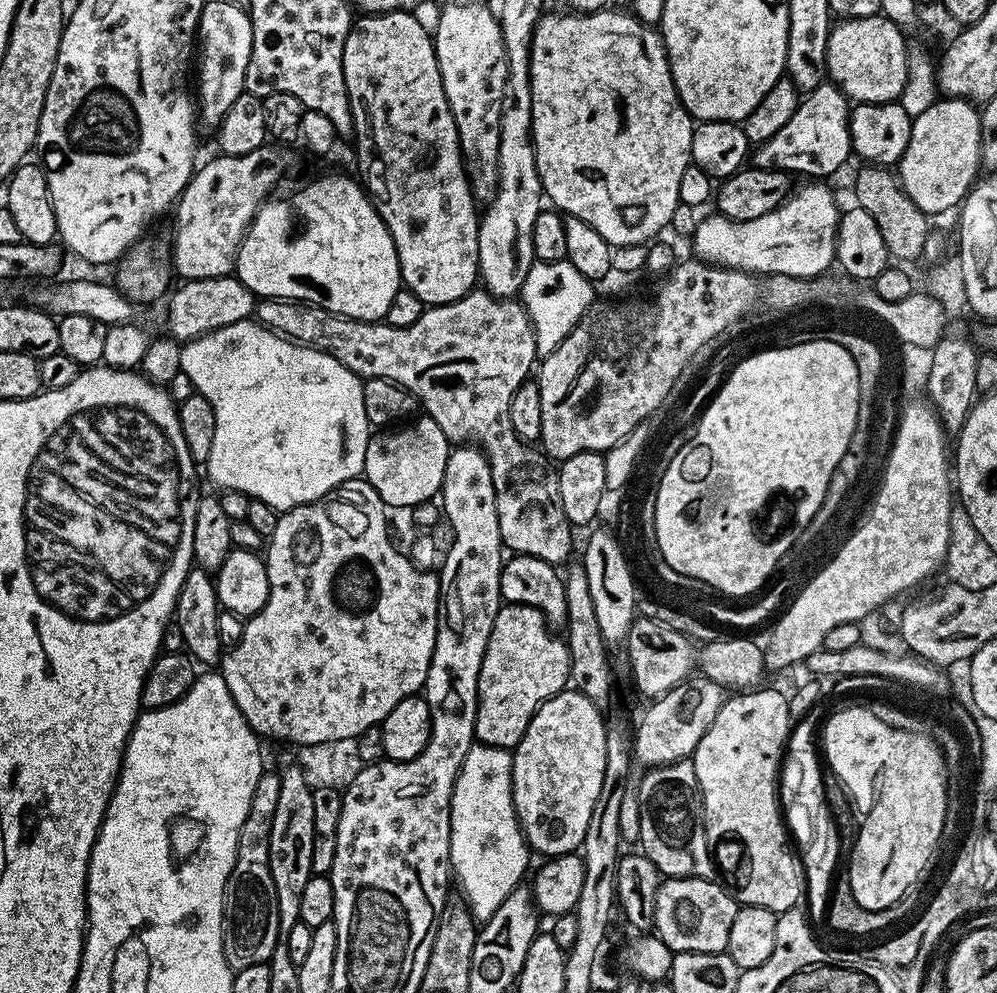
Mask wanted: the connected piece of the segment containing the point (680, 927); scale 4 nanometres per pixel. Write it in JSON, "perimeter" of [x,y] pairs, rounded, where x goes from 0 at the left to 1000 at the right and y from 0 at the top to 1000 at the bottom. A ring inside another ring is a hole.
{"perimeter":[[[670,884],[660,896],[657,942],[675,961],[679,959],[724,959],[730,954],[732,933],[740,913],[729,893],[721,894],[717,885]]]}

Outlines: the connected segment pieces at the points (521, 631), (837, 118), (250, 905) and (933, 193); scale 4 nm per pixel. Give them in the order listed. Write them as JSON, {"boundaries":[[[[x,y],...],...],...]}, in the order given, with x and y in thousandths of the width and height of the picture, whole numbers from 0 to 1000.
{"boundaries":[[[[507,607],[499,614],[499,622],[495,622],[495,634],[491,634],[491,647],[487,647],[487,659],[483,663],[483,675],[479,679],[479,711],[477,712],[477,745],[483,749],[490,749],[496,753],[517,754],[518,748],[525,743],[528,735],[532,731],[532,727],[536,723],[536,719],[541,715],[542,710],[548,708],[552,702],[559,701],[562,697],[567,696],[568,690],[572,685],[572,658],[570,650],[565,644],[562,645],[555,636],[550,627],[550,623],[546,621],[545,616],[541,616],[536,610],[528,610],[527,608],[511,608]]],[[[827,83],[803,100],[792,118],[792,123],[776,135],[776,139],[761,146],[756,153],[756,165],[760,169],[795,171],[802,169],[806,179],[830,179],[856,156],[855,140],[851,130],[853,102],[844,89]]],[[[266,775],[259,783],[259,792],[255,792],[255,804],[251,804],[251,820],[247,820],[247,828],[243,828],[237,867],[225,897],[225,960],[227,969],[235,977],[267,971],[279,949],[279,904],[275,900],[275,884],[271,884],[271,832],[275,832],[280,792],[281,783],[276,776]]],[[[943,99],[939,104],[932,105],[929,111],[918,114],[913,143],[909,144],[908,153],[901,164],[901,180],[913,203],[917,203],[917,207],[921,207],[921,211],[925,211],[933,220],[939,220],[942,213],[951,213],[955,208],[958,210],[976,188],[980,180],[979,172],[984,172],[984,144],[983,114],[966,99]]]]}

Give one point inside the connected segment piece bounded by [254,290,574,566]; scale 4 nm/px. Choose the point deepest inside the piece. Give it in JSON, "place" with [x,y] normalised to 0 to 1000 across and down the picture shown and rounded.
{"place":[496,348]}

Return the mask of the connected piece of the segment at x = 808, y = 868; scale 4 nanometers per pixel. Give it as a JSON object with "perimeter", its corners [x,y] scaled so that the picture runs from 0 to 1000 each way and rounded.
{"perimeter":[[[817,716],[808,718],[803,725],[797,726],[796,732],[790,738],[788,756],[784,762],[784,772],[780,778],[780,805],[784,815],[786,829],[800,855],[800,861],[806,867],[806,888],[808,891],[808,910],[816,917],[825,919],[829,915],[832,905],[832,895],[840,877],[839,862],[844,861],[840,843],[837,841],[835,823],[830,820],[830,811],[826,809],[826,783],[824,773],[824,761],[820,756],[820,725],[818,729]]]}

